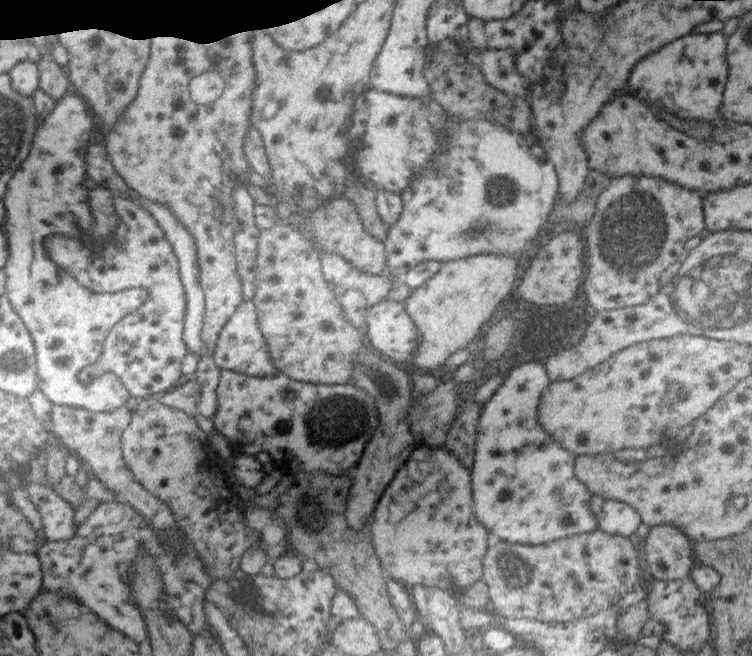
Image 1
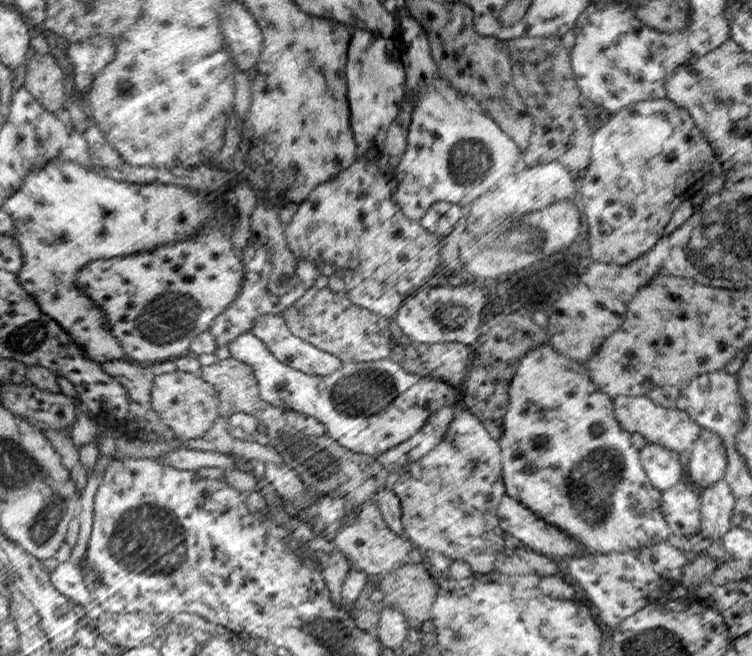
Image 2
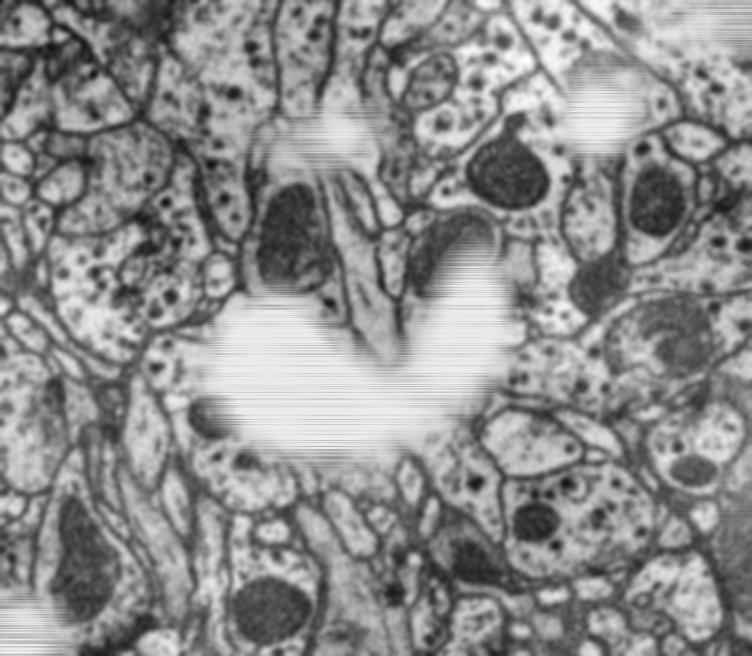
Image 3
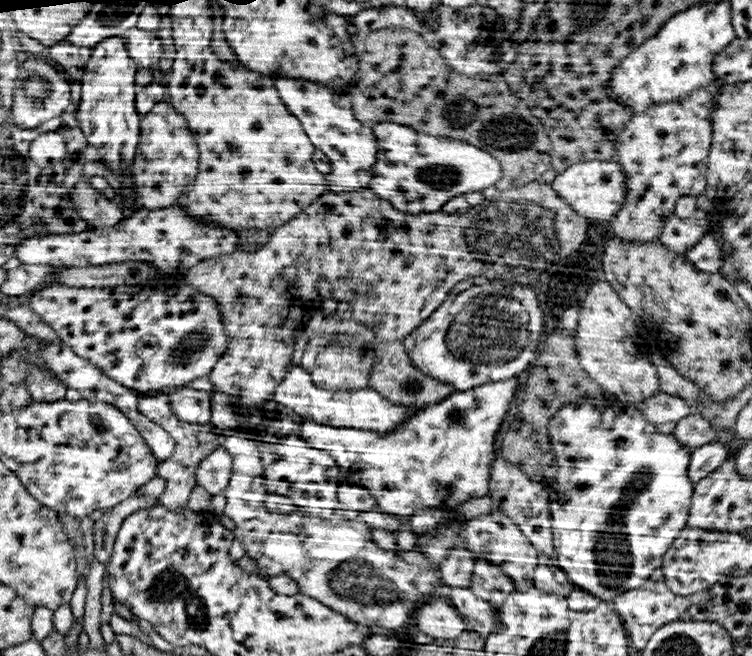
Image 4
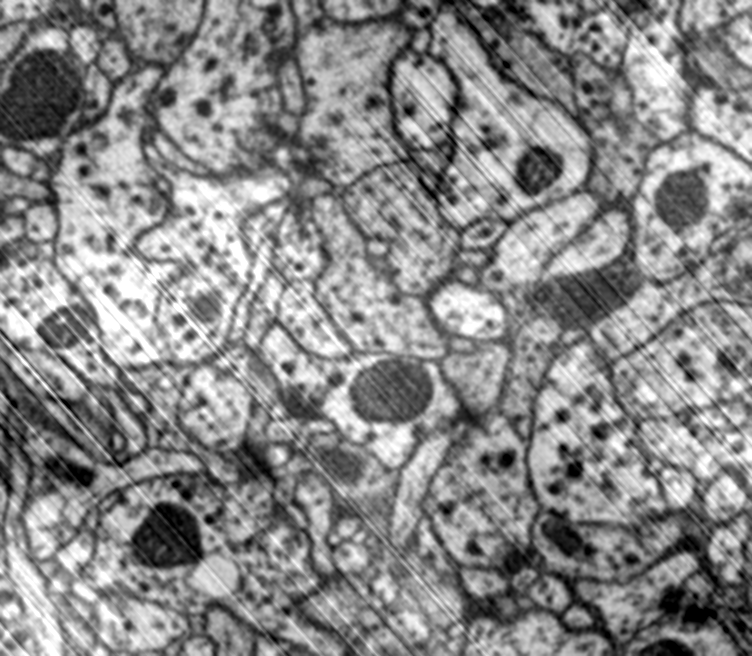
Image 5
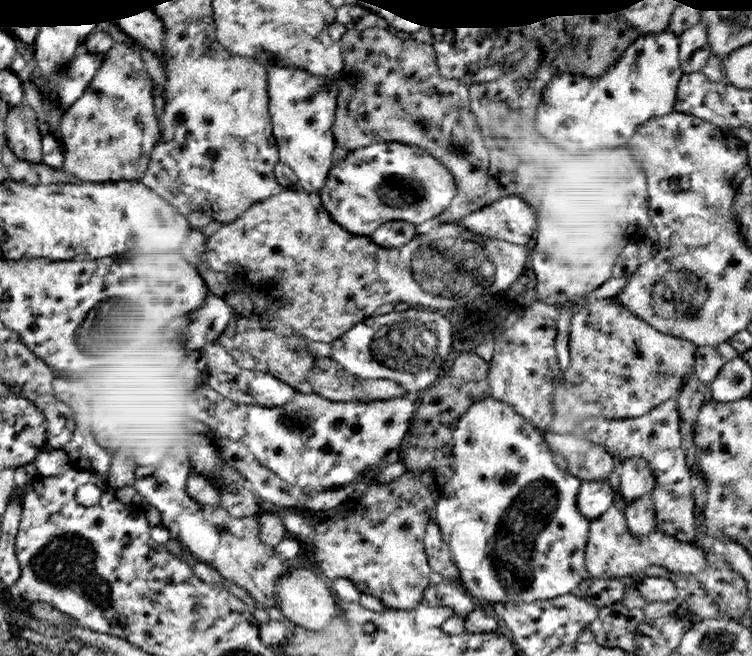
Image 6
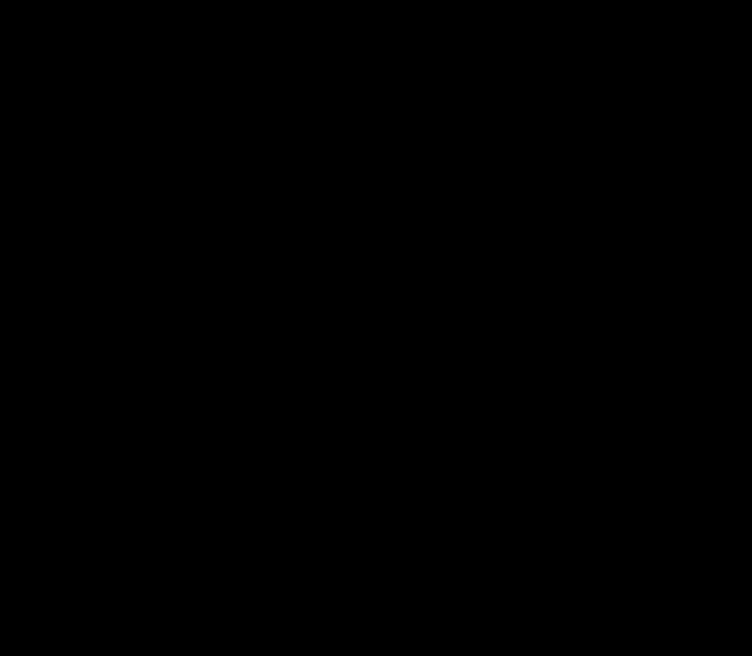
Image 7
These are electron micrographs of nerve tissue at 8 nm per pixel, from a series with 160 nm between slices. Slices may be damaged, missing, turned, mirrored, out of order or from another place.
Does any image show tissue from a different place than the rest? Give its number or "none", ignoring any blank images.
none

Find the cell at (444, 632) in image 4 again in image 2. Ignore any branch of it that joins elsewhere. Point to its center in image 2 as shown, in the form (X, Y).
(369, 543)

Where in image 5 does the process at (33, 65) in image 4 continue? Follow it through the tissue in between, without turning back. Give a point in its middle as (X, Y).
(85, 45)

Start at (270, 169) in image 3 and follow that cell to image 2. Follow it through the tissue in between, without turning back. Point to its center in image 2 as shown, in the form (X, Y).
(330, 321)

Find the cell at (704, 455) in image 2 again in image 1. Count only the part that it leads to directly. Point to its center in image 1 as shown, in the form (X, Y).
(669, 551)

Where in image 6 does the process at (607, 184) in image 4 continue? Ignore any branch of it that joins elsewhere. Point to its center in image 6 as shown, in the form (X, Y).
(512, 220)

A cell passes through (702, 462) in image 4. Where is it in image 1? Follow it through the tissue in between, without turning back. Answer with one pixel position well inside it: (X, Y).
(617, 518)

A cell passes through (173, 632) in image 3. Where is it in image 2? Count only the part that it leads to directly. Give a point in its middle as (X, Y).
(179, 648)

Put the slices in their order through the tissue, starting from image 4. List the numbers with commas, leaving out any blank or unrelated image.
4, 6, 2, 5, 1, 3

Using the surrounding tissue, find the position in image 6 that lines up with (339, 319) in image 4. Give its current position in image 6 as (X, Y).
(259, 319)

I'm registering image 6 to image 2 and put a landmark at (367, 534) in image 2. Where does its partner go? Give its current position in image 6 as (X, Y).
(293, 574)

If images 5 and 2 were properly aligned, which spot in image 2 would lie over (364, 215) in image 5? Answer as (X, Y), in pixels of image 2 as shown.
(326, 227)

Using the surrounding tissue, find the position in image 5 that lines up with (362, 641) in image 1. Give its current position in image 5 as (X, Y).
(413, 609)

